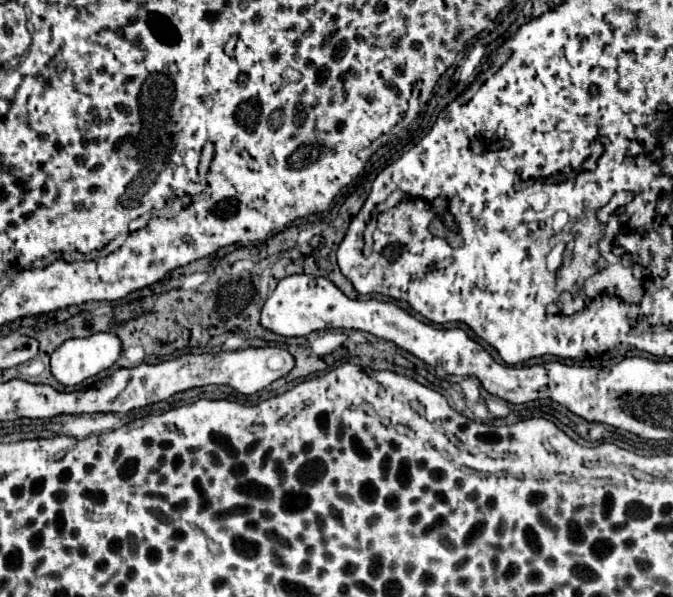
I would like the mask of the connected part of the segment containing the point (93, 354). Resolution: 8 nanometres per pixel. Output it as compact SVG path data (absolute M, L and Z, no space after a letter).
M98 332L98 334L92 334L88 338L66 340L60 348L54 350L54 354L50 358L50 366L52 366L54 378L60 384L74 386L74 384L80 384L82 380L86 380L90 376L96 376L102 370L108 370L118 360L120 354L122 354L120 338L116 334L110 334L110 332Z

